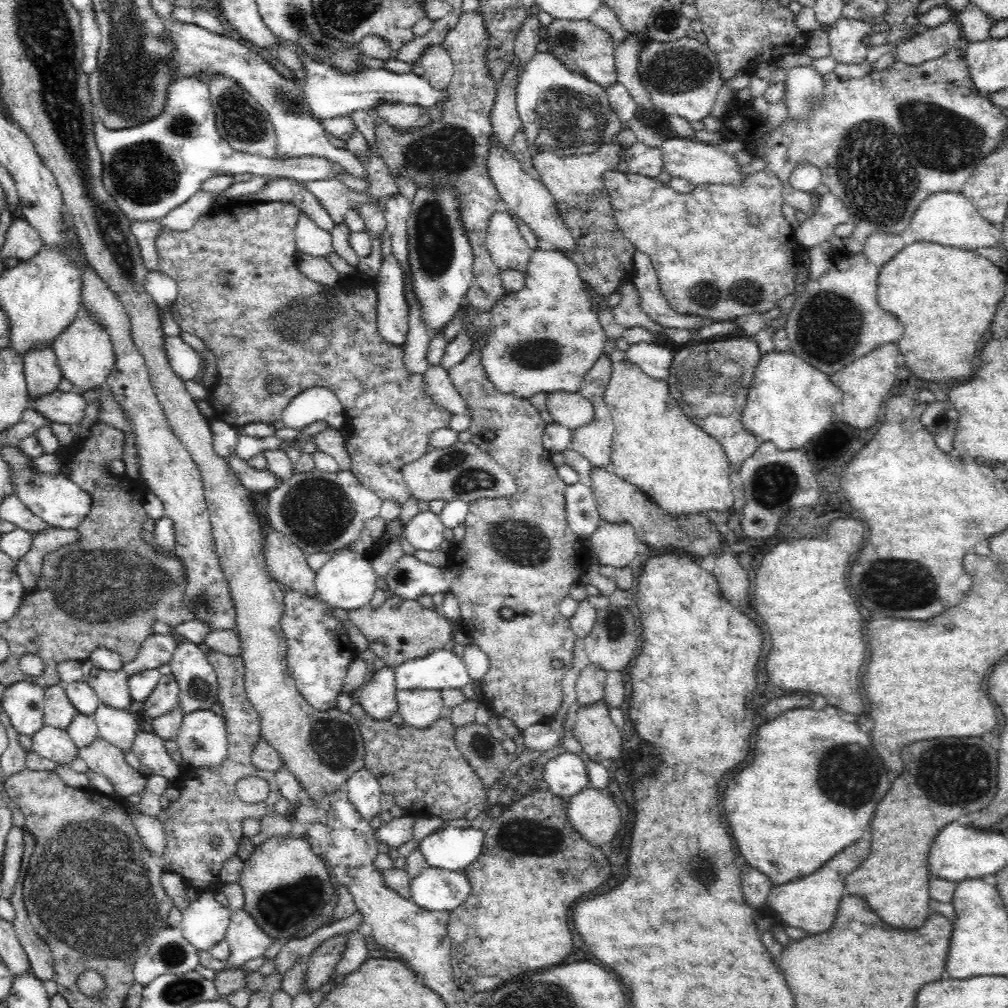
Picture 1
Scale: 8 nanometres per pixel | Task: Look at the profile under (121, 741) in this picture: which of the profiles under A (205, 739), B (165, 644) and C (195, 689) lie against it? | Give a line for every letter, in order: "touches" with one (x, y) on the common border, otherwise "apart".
A: apart
B: apart
C: apart

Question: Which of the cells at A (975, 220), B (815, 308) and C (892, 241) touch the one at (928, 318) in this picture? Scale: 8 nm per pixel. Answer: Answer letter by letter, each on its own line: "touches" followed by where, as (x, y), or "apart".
A: touches (944, 245)
B: touches (887, 310)
C: touches (892, 257)

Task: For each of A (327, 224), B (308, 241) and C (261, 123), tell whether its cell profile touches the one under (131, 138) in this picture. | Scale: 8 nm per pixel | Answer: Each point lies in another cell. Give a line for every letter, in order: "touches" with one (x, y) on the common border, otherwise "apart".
A: touches (285, 177)
B: apart
C: touches (222, 136)

